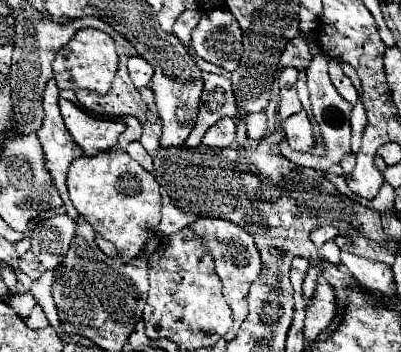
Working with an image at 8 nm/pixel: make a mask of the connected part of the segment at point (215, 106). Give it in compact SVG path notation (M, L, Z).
M204 73L204 93L200 103L200 113L192 133L186 139L186 147L198 147L208 127L220 121L226 115L240 115L242 111L236 105L232 83L224 75Z

